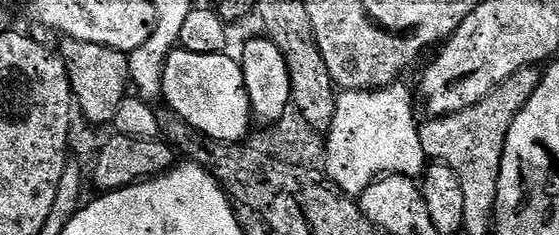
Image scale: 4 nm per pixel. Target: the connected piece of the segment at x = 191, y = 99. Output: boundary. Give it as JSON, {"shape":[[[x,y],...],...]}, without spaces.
{"shape":[[[182,50],[171,51],[164,67],[162,99],[167,99],[166,107],[176,112],[186,124],[209,138],[225,142],[243,142],[248,139],[247,131],[253,125],[251,99],[247,93],[247,77],[243,74],[243,65],[238,59],[230,60],[227,54],[195,54]]]}

